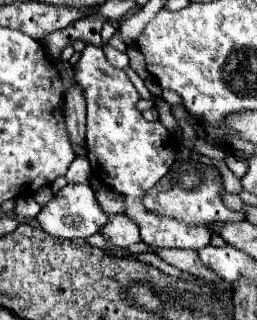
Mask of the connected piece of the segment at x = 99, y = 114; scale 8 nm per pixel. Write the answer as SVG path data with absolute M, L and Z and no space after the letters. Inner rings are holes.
M86 45L80 61L74 65L74 79L86 99L86 143L92 175L122 195L124 215L140 229L140 239L152 247L180 247L202 249L210 243L212 233L206 227L192 227L172 217L160 217L150 213L142 205L142 197L152 189L172 167L176 149L171 144L171 135L160 121L146 121L136 109L140 99L136 87L122 69L108 63L104 51L96 45Z

